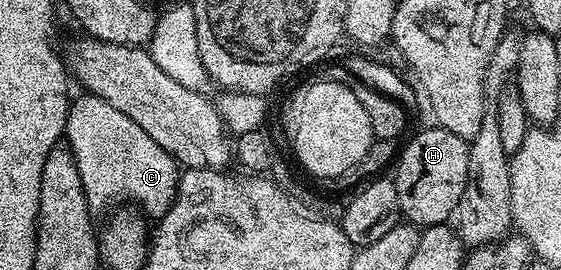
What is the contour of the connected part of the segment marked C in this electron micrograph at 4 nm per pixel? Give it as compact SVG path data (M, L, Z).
M88 92L82 95L82 98L74 97L70 101L64 137L79 170L90 211L109 212L118 204L142 202L146 215L167 213L177 195L177 181L182 176L179 163L159 148L159 144L131 120L131 116L123 116L119 108L107 104L107 100L99 96Z

